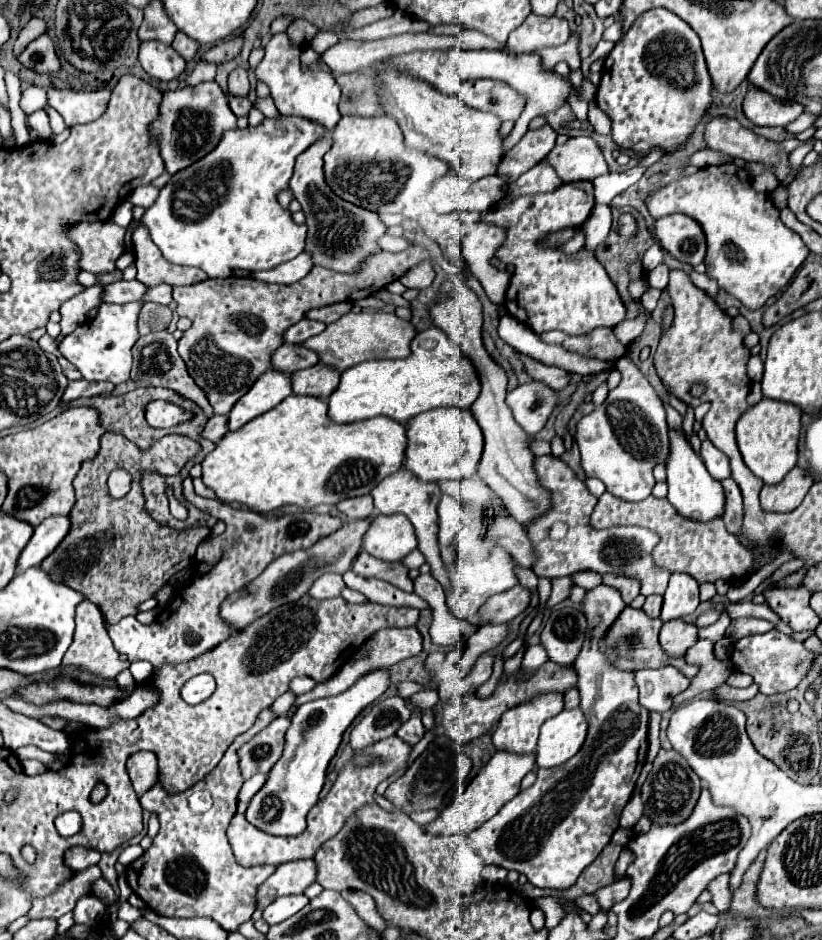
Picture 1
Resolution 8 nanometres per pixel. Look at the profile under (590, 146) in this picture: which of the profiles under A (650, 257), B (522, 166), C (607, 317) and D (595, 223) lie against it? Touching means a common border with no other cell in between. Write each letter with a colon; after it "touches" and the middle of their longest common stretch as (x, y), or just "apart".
A: apart
B: touches (548, 152)
C: touches (577, 181)
D: apart

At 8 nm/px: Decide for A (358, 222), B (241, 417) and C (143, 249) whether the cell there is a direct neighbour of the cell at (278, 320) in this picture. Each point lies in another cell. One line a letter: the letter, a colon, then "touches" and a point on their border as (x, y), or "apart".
A: touches (346, 273)
B: touches (247, 391)
C: touches (189, 284)

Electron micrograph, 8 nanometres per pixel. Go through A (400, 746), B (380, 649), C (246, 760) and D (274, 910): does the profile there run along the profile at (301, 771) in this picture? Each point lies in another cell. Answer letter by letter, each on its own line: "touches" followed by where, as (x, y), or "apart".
A: touches (281, 835)
B: touches (344, 690)
C: touches (283, 746)
D: apart

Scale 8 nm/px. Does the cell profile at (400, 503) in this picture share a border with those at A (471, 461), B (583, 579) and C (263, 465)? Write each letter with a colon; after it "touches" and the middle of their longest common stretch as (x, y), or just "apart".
A: touches (417, 477)
B: apart
C: touches (384, 478)

